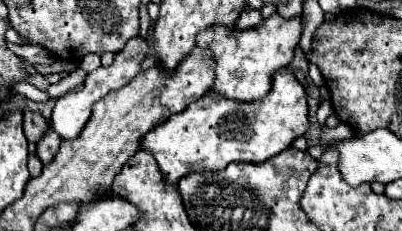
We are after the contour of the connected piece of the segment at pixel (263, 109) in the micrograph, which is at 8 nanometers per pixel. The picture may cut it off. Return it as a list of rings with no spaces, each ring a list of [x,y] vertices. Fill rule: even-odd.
[[[283,69],[273,77],[273,89],[265,101],[241,105],[241,101],[225,101],[225,97],[205,93],[199,101],[189,105],[189,109],[151,129],[141,139],[141,149],[151,151],[157,159],[165,185],[177,187],[179,179],[191,173],[223,171],[233,161],[263,163],[287,149],[295,137],[301,137],[307,129],[309,115],[305,87],[289,69]]]

